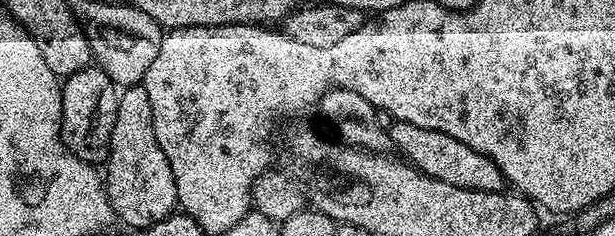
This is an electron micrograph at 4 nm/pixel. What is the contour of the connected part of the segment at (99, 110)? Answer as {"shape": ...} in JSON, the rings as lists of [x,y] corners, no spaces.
{"shape":[[[90,66],[64,77],[61,86],[61,141],[75,158],[94,166],[109,158],[119,89],[101,68]]]}

